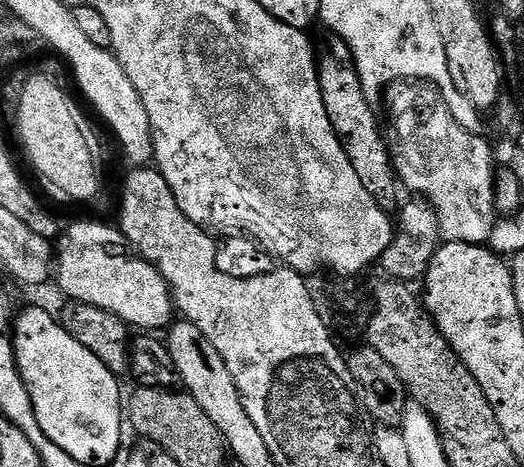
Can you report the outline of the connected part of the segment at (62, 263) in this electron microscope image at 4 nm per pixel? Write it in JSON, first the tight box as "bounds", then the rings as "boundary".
{"bounds":[53,222,173,332],"boundary":[[[75,222],[62,231],[57,242],[57,261],[53,267],[53,278],[68,295],[72,302],[93,304],[97,308],[105,308],[105,312],[113,312],[126,322],[128,327],[140,326],[143,332],[159,332],[170,327],[173,321],[173,299],[171,287],[161,276],[154,262],[146,262],[144,258],[129,252],[124,245],[125,239],[118,225],[106,226],[103,222]]]}

